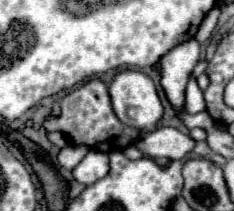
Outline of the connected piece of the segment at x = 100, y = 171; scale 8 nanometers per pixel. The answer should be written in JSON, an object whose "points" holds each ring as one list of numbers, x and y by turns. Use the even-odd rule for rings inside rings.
{"points":[[90,151,80,165,72,171,74,177,84,183,84,185,92,185,98,179,102,179,104,175,108,175,110,171,110,163,108,163,108,155,104,155,102,151]]}

